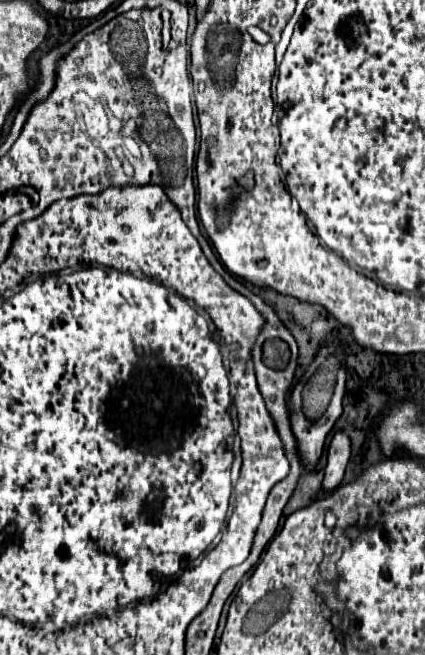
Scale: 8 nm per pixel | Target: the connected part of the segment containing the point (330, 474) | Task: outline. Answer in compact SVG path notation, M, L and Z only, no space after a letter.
M336 432L336 436L328 448L328 466L326 466L326 474L322 480L324 492L336 490L340 486L348 458L350 458L350 440L344 432Z

